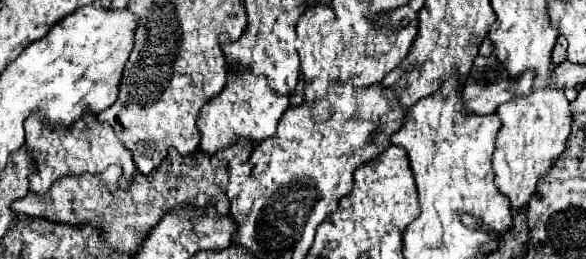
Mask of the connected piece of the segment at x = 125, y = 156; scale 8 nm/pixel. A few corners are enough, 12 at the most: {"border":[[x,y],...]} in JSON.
{"border":[[83,114],[68,130],[24,122],[30,192],[110,164],[138,172],[108,124]]}

